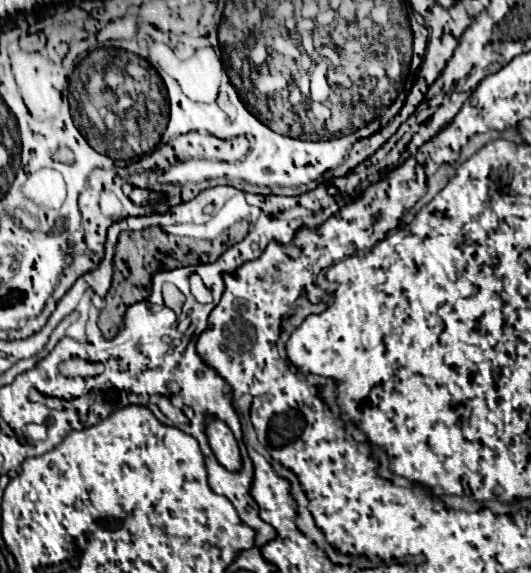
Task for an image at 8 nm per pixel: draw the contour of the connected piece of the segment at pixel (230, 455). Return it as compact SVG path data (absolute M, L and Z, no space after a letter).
M210 419L206 423L206 435L208 435L210 447L216 455L216 459L220 461L220 465L224 465L226 469L232 469L232 471L240 471L242 457L240 457L240 449L238 449L238 443L236 443L232 431L222 421Z

